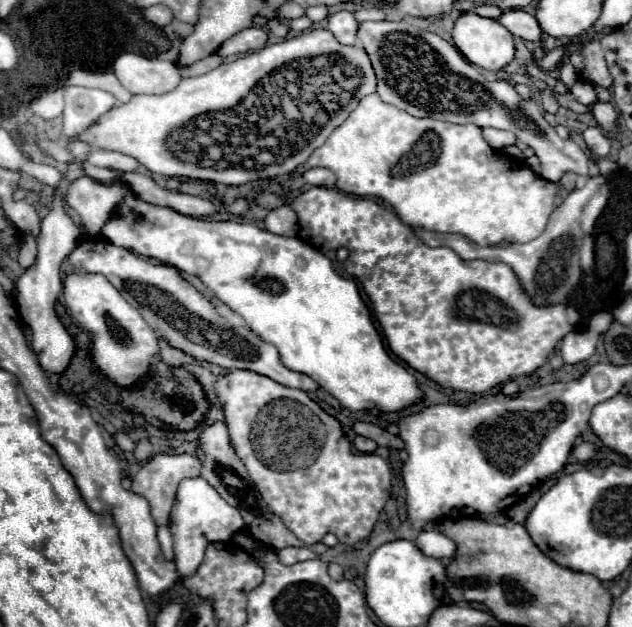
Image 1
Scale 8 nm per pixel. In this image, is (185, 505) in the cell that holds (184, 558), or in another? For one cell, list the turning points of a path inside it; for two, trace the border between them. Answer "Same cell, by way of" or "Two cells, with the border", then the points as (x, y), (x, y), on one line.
Same cell, by way of (184, 548)

